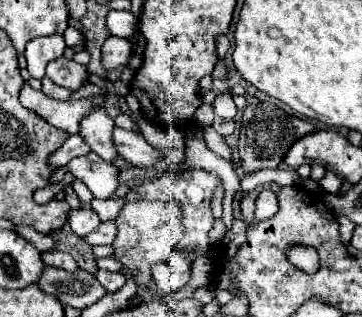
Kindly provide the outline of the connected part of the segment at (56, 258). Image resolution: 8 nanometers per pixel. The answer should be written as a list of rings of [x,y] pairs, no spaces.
[[[53,250],[53,252],[41,254],[41,258],[43,258],[45,264],[55,266],[55,268],[63,268],[63,270],[67,270],[67,272],[77,272],[77,270],[79,270],[77,262],[75,262],[73,256],[67,254],[67,252],[57,252],[57,250]]]

